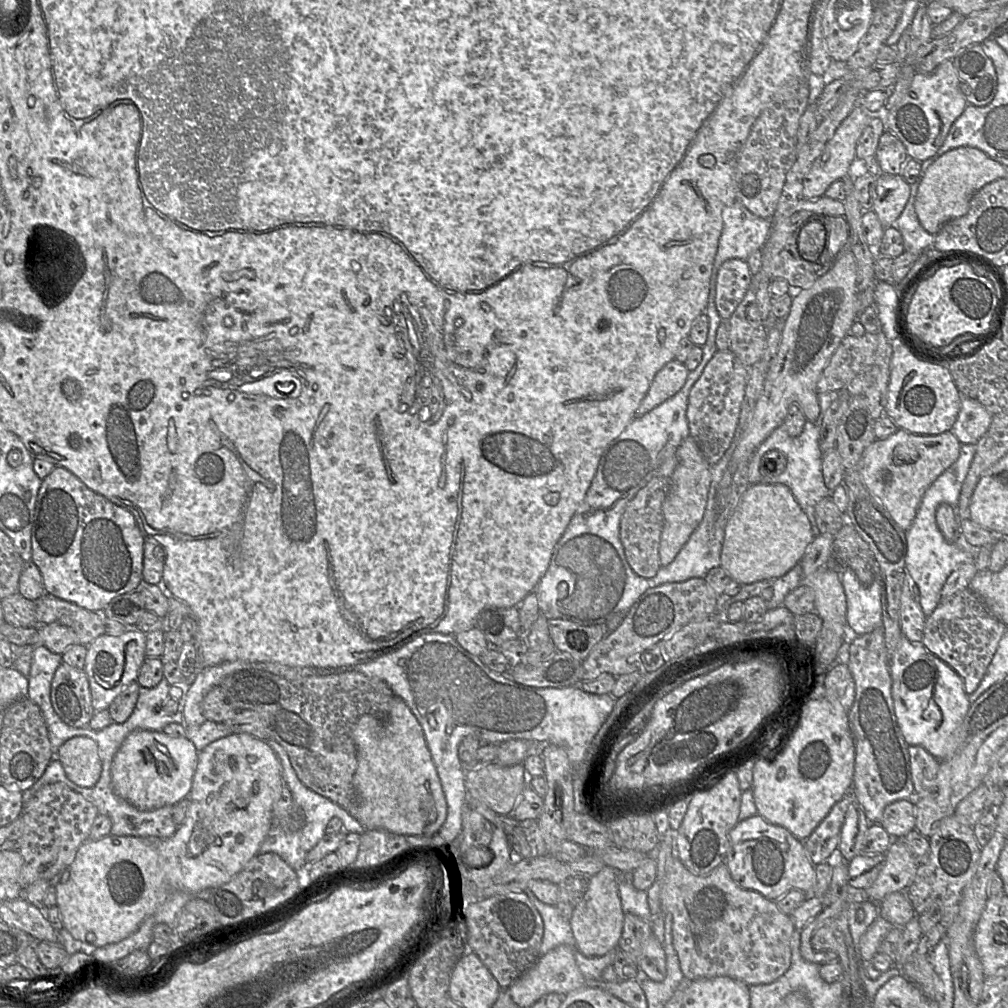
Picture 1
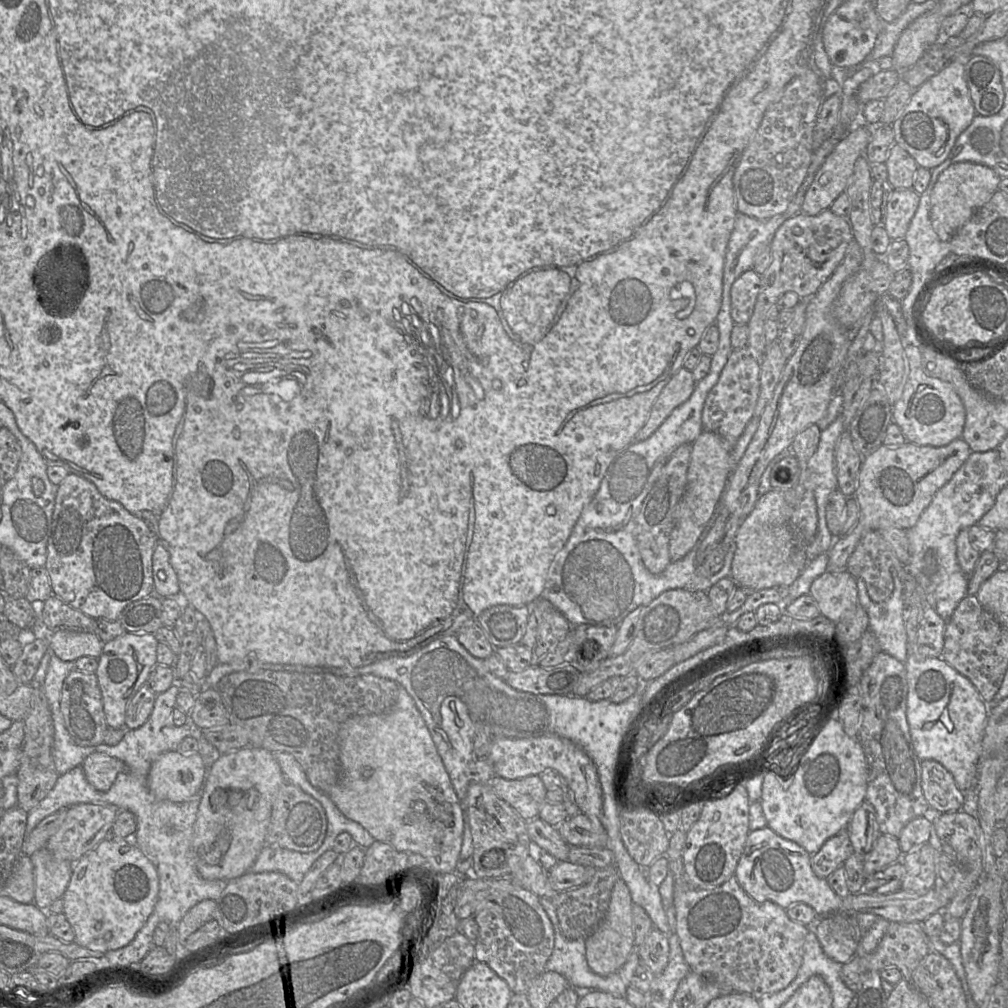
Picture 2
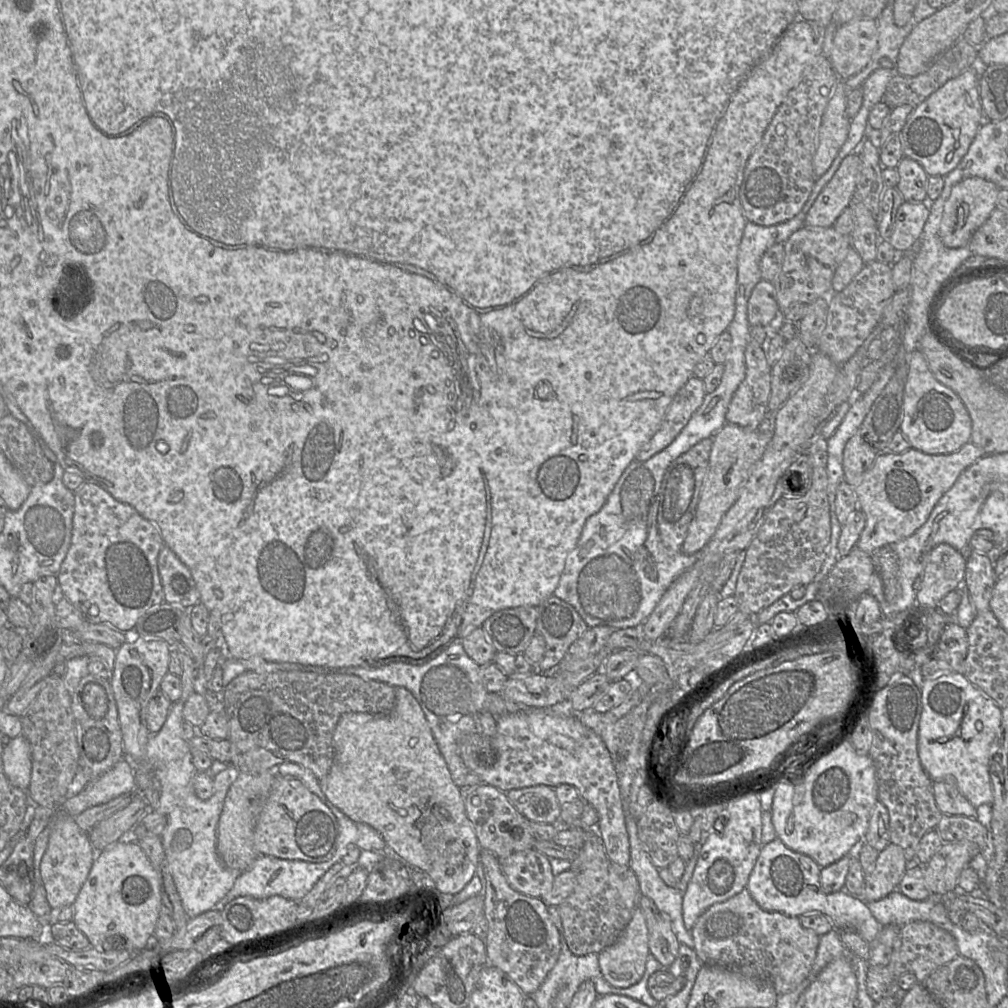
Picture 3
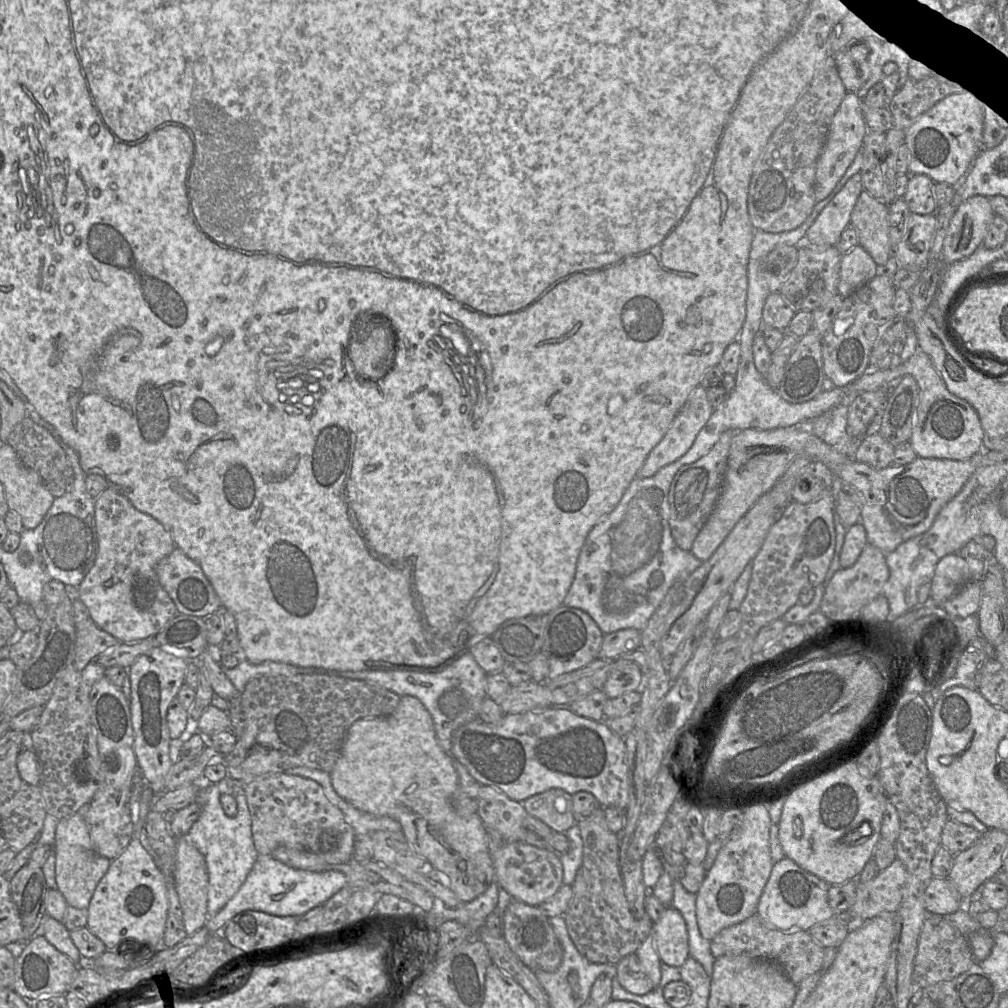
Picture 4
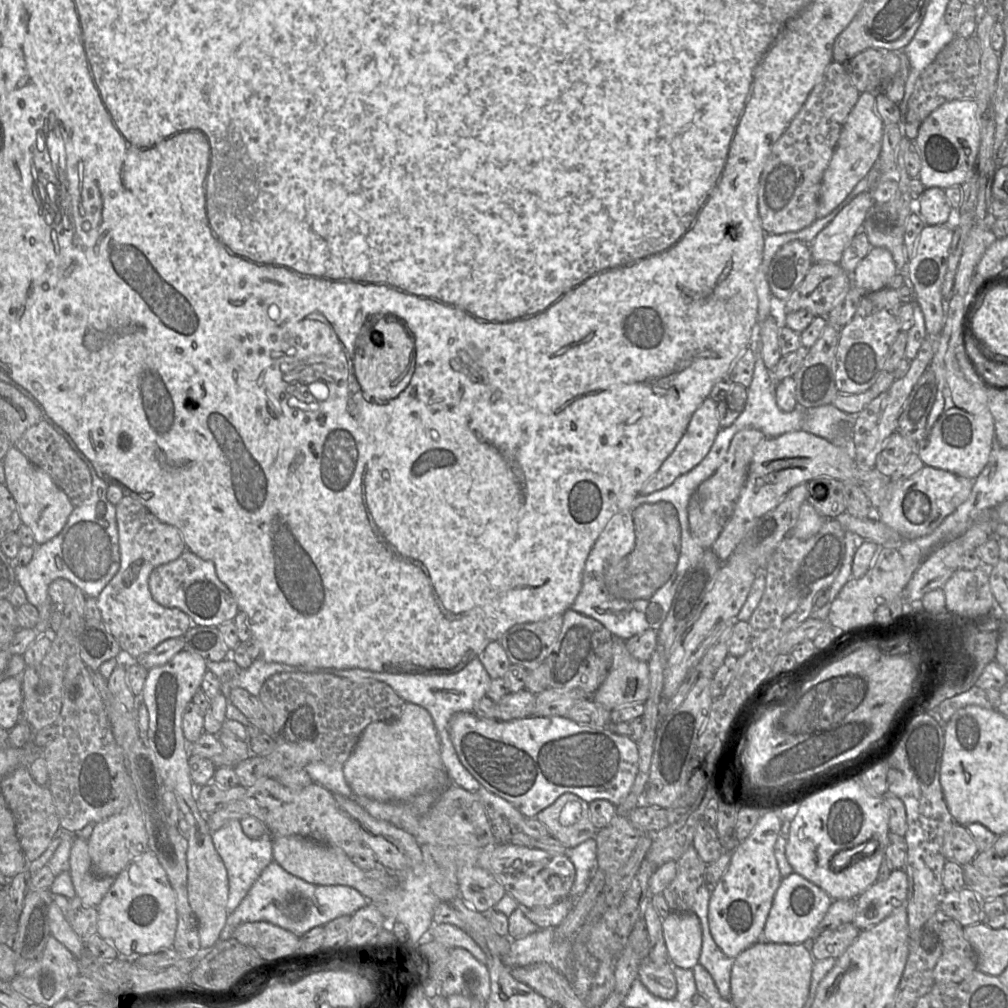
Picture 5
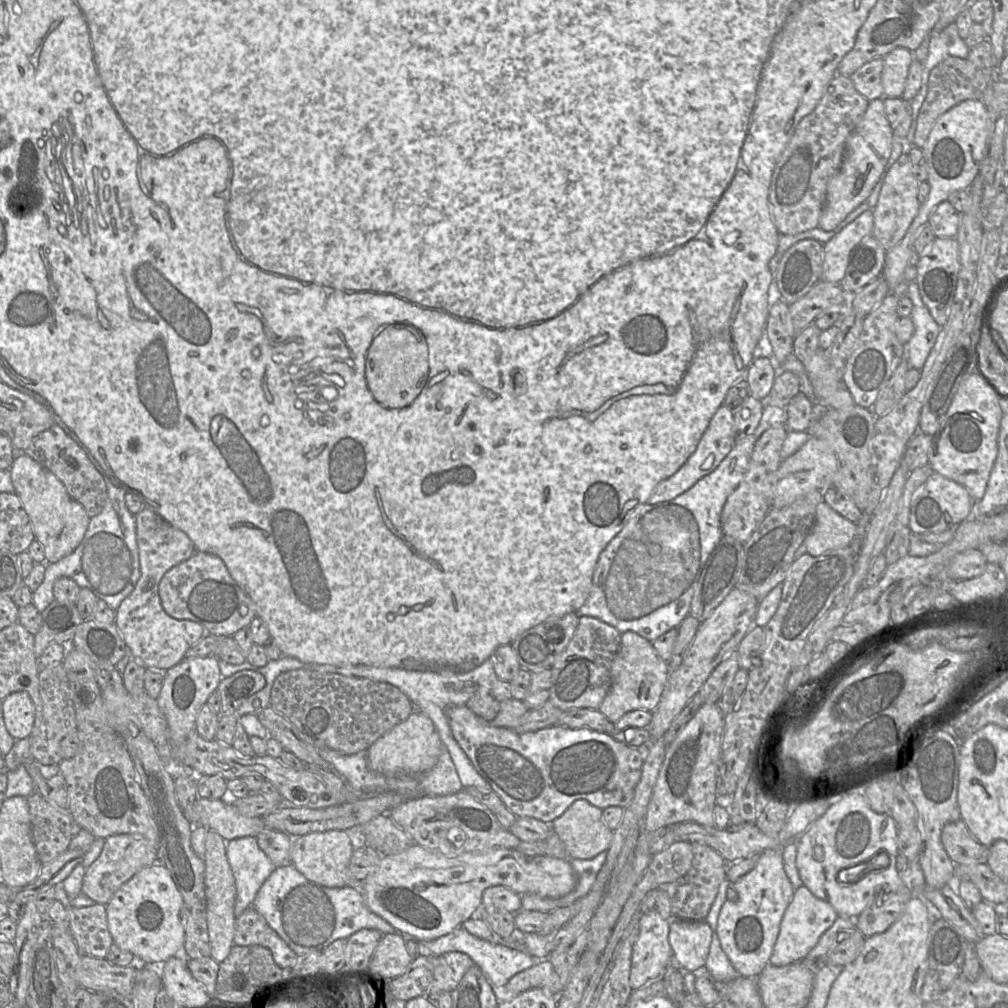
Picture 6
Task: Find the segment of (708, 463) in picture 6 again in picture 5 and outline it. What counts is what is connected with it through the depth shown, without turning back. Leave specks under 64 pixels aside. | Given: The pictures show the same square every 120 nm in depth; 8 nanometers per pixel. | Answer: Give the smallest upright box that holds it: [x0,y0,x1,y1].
[640,397,721,495]

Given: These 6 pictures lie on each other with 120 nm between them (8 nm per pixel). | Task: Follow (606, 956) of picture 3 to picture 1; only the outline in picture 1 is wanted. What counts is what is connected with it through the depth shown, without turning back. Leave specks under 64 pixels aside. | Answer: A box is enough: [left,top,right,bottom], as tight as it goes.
[569,865,624,957]

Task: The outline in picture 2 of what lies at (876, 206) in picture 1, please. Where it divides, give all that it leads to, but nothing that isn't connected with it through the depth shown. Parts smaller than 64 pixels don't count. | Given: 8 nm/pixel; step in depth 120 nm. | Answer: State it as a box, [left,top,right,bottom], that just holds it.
[882,189,920,240]

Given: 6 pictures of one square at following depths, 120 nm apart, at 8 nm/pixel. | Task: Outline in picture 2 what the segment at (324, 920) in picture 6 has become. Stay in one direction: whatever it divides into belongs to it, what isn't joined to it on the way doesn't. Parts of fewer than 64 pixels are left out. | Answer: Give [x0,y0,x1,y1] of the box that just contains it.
[248,844,321,884]

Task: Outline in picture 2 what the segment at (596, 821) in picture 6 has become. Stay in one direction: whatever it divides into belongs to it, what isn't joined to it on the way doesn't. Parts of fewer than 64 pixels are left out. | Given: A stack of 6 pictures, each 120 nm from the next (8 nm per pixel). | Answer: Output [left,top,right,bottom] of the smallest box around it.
[488,775,547,820]

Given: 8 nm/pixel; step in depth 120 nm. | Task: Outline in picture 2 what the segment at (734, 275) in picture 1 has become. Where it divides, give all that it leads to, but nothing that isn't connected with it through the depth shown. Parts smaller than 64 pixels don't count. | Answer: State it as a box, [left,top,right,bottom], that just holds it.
[731,269,761,325]

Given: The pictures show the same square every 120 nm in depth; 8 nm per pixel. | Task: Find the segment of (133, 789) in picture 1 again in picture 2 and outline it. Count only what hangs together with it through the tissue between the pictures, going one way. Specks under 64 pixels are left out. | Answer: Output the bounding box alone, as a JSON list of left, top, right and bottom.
[147,751,207,802]

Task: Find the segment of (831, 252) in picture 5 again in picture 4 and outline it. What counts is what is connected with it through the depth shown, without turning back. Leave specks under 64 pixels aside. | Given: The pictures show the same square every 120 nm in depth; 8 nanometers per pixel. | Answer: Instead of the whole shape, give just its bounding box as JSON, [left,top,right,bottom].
[805,173,864,246]

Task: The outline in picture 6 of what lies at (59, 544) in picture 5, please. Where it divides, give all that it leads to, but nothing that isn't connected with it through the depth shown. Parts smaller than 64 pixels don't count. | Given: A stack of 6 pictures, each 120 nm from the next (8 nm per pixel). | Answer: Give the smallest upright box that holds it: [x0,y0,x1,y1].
[32,475,141,613]

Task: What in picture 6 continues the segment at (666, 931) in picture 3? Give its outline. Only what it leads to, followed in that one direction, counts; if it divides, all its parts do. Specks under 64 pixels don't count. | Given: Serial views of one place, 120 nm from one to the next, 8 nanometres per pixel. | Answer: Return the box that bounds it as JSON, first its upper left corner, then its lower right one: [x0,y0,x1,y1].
[669,919,712,971]

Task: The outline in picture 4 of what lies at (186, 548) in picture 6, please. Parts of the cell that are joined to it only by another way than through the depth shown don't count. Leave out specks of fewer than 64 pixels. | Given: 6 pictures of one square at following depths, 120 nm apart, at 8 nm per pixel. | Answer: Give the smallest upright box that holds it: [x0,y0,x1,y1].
[76,488,177,642]

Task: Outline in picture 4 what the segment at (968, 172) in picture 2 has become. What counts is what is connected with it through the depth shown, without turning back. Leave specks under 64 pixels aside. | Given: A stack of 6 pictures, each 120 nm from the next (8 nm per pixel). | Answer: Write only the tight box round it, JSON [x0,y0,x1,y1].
[942,195,994,265]

